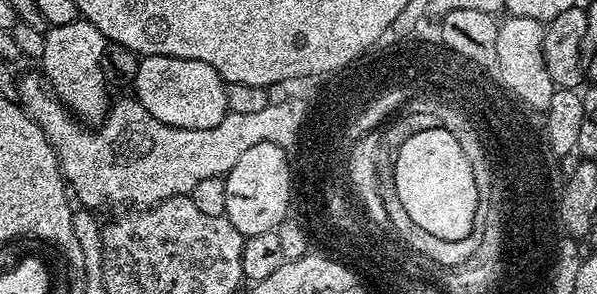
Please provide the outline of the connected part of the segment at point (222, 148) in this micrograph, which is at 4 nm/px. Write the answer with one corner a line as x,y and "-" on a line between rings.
37,72
34,73
18,81
16,100
25,113
37,123
40,131
44,131
52,151
58,157
62,175
66,178
67,186
72,190
77,204
91,211
99,211
98,209
104,208
105,205
130,204
126,206
149,207
159,205
161,201
167,201
173,197
188,195
192,187
196,187
196,183
204,179
225,178
226,174
232,171
232,167
236,167
236,159
240,159
244,151
256,147
256,143
286,142
294,135
291,124
274,123
276,109
270,105
263,107
259,113
236,115
227,112
226,117
220,119
220,123
216,123
216,127
185,129
160,123
156,115
151,115
137,99
130,95
127,95
123,101
115,100
97,127
87,127
55,95
45,80

